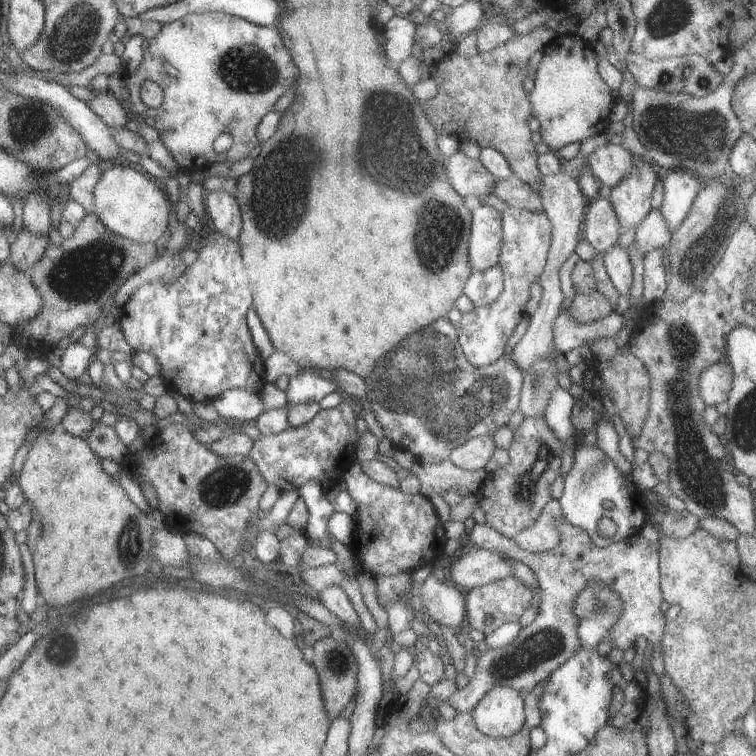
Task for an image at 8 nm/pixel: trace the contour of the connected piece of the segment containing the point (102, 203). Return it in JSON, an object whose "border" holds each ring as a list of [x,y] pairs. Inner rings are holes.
{"border":[[[122,161],[99,174],[91,188],[91,210],[108,232],[135,243],[154,243],[168,228],[169,216],[173,214],[164,188],[155,185],[147,176],[132,170]]]}

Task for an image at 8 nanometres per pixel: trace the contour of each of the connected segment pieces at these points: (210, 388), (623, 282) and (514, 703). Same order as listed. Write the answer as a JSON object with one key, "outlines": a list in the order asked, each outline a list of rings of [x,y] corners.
{"outlines":[[[[204,233],[201,234],[201,241],[203,241],[203,246],[196,252],[195,260],[186,266],[186,269],[180,274],[179,277],[176,278],[175,281],[166,285],[158,283],[157,281],[145,282],[145,284],[141,284],[139,288],[135,288],[135,290],[129,294],[127,302],[125,302],[123,307],[120,308],[119,319],[116,320],[119,324],[125,343],[131,349],[147,352],[147,354],[151,354],[151,356],[153,356],[153,360],[155,360],[155,362],[157,362],[157,366],[160,367],[158,376],[163,382],[165,392],[169,395],[171,392],[173,392],[173,394],[179,394],[179,396],[183,396],[183,398],[187,399],[191,403],[209,403],[213,399],[217,398],[217,396],[223,394],[223,392],[226,392],[227,390],[237,390],[237,388],[247,390],[247,392],[259,392],[265,384],[264,362],[259,357],[259,354],[253,345],[245,320],[245,312],[247,312],[247,308],[251,306],[252,296],[249,281],[247,275],[245,274],[244,264],[240,256],[238,242],[236,239],[228,239],[223,236],[219,239],[215,239],[214,236],[211,237]]],[[[613,245],[602,254],[602,263],[612,287],[620,294],[628,292],[632,282],[632,267],[627,256],[627,249]]],[[[493,686],[470,712],[475,728],[481,734],[503,738],[516,734],[523,727],[524,698],[503,686]]]]}

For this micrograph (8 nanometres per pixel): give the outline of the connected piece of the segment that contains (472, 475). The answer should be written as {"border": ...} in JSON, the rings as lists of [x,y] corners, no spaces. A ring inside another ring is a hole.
{"border":[[[415,460],[407,470],[416,478],[419,478],[421,484],[420,494],[425,498],[428,498],[429,494],[439,495],[443,490],[453,488],[453,486],[456,489],[464,486],[470,494],[477,495],[483,480],[487,478],[483,468],[467,471],[451,465],[448,461],[437,465],[429,465],[418,463]]]}

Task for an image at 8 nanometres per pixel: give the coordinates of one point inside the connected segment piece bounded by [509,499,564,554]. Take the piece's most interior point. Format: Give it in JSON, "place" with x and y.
{"place":[542,536]}

